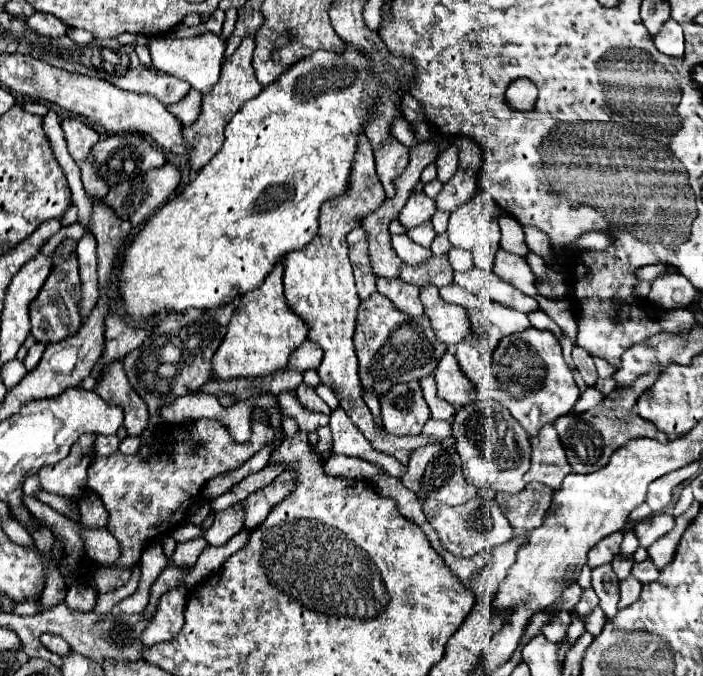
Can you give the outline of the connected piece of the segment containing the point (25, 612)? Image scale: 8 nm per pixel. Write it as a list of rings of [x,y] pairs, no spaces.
[[[29,598],[29,600],[25,600],[25,602],[15,604],[13,614],[19,614],[19,616],[33,616],[33,614],[37,614],[37,608],[39,608],[39,598]]]

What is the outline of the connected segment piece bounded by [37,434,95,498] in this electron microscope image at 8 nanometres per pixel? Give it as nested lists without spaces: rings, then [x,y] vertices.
[[[81,434],[79,440],[73,444],[71,454],[65,460],[41,468],[41,472],[37,474],[41,486],[47,492],[55,492],[67,498],[85,494],[87,468],[95,460],[93,442],[95,442],[95,434]]]

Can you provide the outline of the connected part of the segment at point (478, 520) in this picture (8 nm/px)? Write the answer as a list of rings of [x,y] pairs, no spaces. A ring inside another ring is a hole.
[[[475,498],[465,502],[463,506],[443,506],[435,500],[425,500],[423,502],[423,514],[427,516],[429,524],[437,530],[441,544],[455,556],[461,558],[469,558],[475,556],[479,552],[491,550],[499,544],[505,544],[513,538],[513,530],[509,532],[509,520],[503,516],[501,508],[497,504],[493,504],[493,500],[485,500],[485,498]]]

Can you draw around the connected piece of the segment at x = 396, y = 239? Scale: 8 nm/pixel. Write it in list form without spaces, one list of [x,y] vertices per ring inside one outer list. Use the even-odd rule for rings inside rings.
[[[399,234],[393,236],[393,248],[397,252],[397,256],[401,256],[403,262],[407,264],[421,264],[431,257],[431,250],[423,248],[419,244],[415,244],[411,238],[407,238],[407,234]]]

